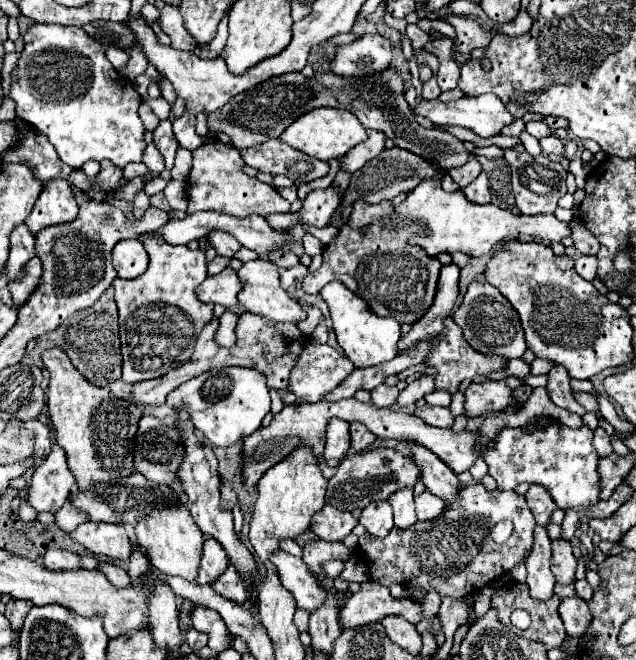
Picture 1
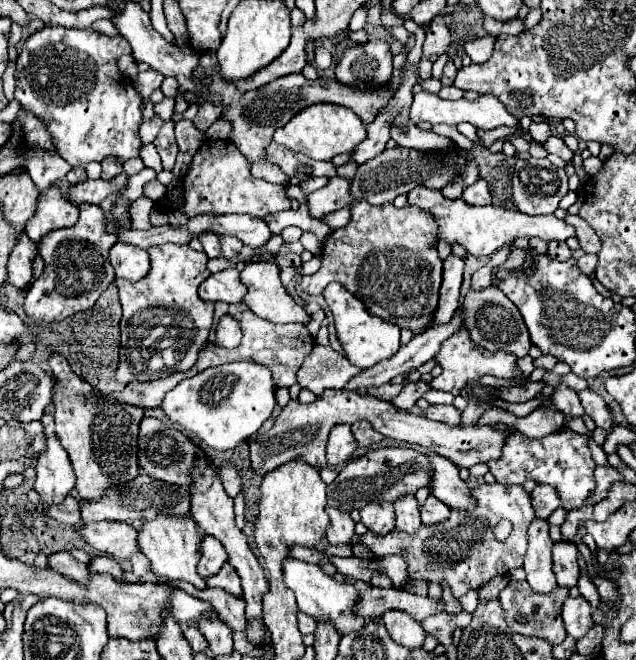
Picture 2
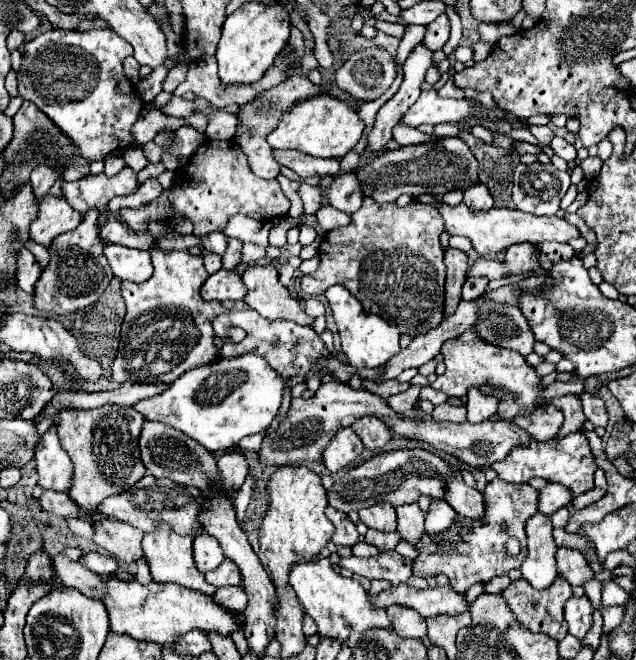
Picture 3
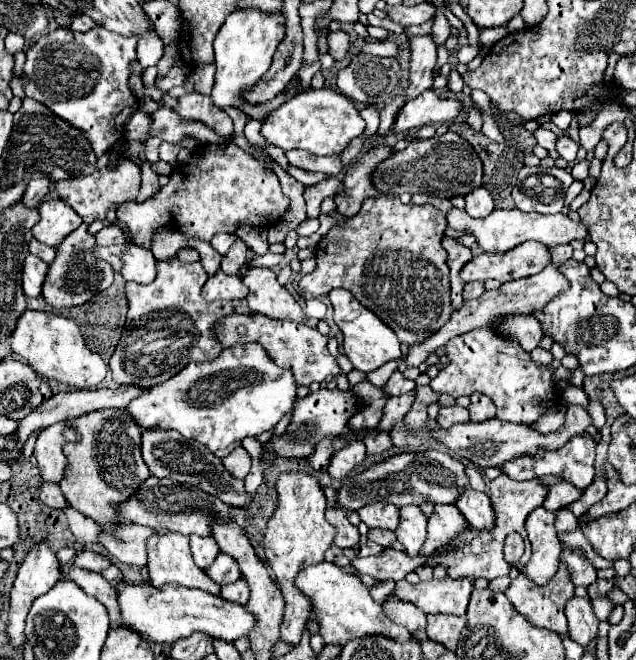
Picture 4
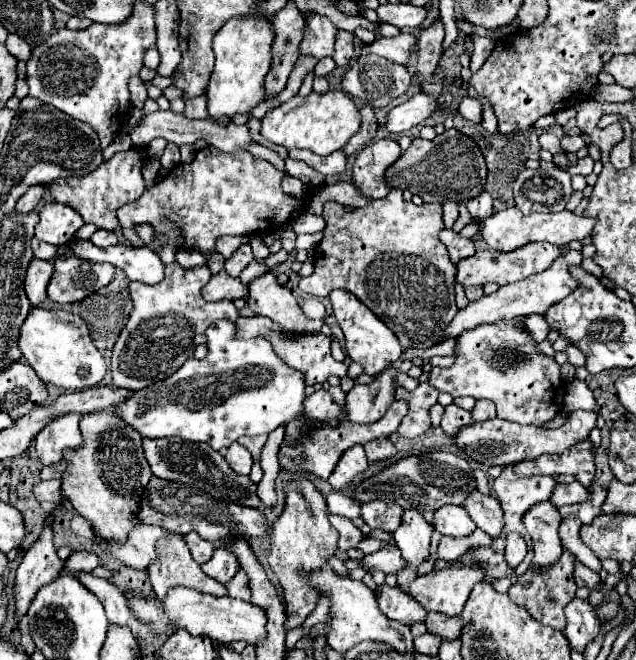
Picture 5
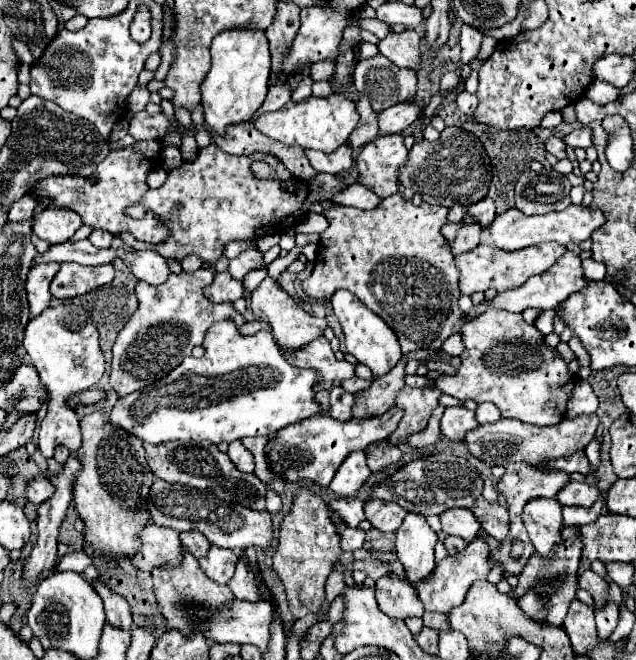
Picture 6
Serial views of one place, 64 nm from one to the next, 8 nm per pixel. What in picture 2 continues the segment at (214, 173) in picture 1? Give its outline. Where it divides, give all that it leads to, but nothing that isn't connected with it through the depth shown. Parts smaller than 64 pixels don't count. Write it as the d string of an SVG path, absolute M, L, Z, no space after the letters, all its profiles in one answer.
M206 140L192 158L184 186L184 208L186 216L198 216L206 212L214 214L250 214L264 218L280 210L290 210L290 200L284 188L258 180L250 174L250 164L230 140Z

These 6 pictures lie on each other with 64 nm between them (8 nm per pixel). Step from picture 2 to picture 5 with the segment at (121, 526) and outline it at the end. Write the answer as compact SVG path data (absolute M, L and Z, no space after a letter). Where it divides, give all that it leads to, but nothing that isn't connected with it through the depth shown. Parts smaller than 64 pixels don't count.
M136 524L132 532L128 534L128 540L124 544L108 542L108 548L116 560L122 564L136 568L136 570L146 570L152 560L156 560L156 540L168 536L158 526L146 526L146 524Z

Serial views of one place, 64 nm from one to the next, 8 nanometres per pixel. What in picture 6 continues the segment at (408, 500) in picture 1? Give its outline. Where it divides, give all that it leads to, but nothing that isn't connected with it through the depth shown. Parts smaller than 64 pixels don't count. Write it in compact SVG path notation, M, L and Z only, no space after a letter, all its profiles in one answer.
M414 512L406 514L402 526L396 532L396 554L404 564L410 582L418 582L434 570L436 540L436 532L428 526L424 516Z

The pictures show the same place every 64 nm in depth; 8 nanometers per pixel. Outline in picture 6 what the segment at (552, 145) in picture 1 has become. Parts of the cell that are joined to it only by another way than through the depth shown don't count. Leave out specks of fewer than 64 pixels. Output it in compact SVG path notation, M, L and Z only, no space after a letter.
M582 126L582 128L574 130L572 134L564 136L562 140L570 148L588 148L588 146L592 146L592 130L586 128L586 126Z

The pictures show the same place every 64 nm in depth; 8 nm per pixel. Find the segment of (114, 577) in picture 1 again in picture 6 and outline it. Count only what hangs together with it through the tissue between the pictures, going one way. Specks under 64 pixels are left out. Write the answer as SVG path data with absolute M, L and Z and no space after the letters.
M70 552L70 554L66 554L66 556L60 560L58 572L72 570L72 572L82 574L90 564L92 564L92 558L90 558L86 552Z

